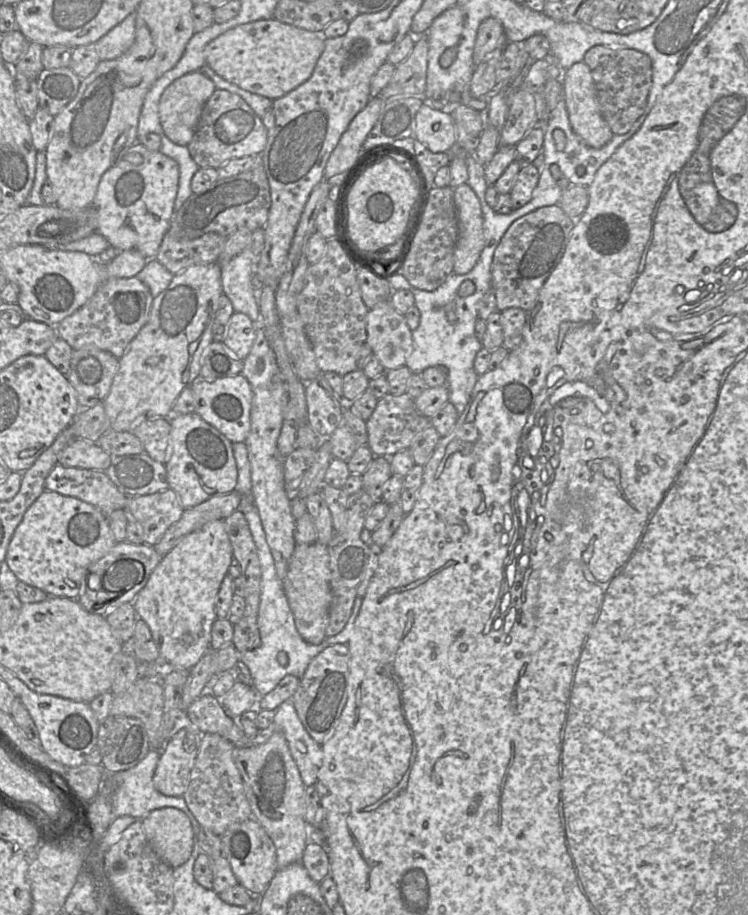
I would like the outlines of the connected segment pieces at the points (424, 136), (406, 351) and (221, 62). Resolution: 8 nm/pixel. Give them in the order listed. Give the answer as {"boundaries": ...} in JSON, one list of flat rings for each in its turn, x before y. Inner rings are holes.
{"boundaries":[[[423,104,415,118,415,139,431,152,449,152,456,145,456,126,450,112]],[[385,300,368,310,366,334,373,355,386,370,405,366,411,353,412,331,405,314,398,312]],[[274,18,252,21,212,40,205,48,206,64,241,89,276,100,311,77,324,51,325,39,323,31,310,32]]]}

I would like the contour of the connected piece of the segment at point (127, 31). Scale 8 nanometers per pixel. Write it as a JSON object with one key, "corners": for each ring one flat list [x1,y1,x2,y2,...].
{"corners":[[136,11,95,42,100,60,113,60,123,55,136,37]]}

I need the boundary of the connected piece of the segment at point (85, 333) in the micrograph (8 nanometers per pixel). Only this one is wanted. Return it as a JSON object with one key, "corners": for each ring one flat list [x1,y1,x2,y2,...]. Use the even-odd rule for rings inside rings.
{"corners":[[136,276,110,278,99,286,82,307,55,326,56,331,73,350,96,347,119,359,148,322,153,300,149,288]]}

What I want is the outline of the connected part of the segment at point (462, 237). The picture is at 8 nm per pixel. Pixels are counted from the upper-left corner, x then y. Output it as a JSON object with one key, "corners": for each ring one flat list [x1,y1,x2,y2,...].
{"corners":[[467,184,454,188,459,235,454,253,453,272,466,274,477,263,484,248,483,213,479,199]]}

